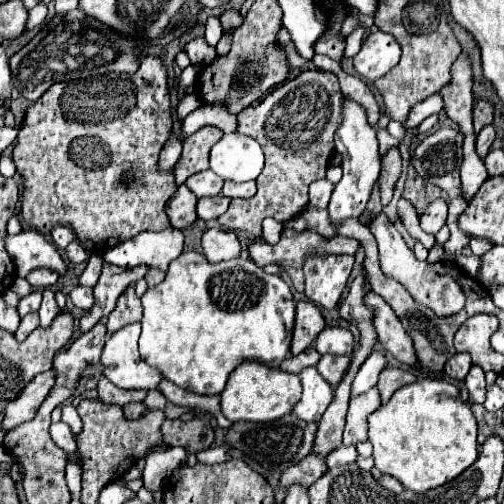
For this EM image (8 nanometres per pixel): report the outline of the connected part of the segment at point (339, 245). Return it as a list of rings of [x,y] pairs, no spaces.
[[[287,227],[283,233],[281,233],[281,239],[277,245],[269,245],[269,243],[253,243],[249,247],[249,253],[253,257],[253,261],[257,261],[261,267],[265,267],[267,263],[277,263],[283,267],[283,271],[287,273],[291,285],[303,293],[305,289],[305,283],[303,283],[303,263],[305,263],[305,257],[309,255],[339,255],[339,253],[355,253],[359,247],[359,241],[355,239],[349,239],[349,237],[341,237],[341,235],[335,235],[331,239],[325,239],[321,237],[319,233],[311,233],[311,231],[295,231],[291,227]]]

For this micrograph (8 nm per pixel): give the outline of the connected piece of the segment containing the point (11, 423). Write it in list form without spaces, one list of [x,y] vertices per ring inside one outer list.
[[[53,371],[39,373],[17,395],[17,399],[9,399],[9,403],[5,405],[5,415],[1,419],[3,431],[11,431],[13,427],[17,427],[17,425],[33,419],[35,413],[37,413],[37,409],[39,409],[39,405],[43,403],[43,399],[47,397],[49,389],[53,387],[53,383],[55,383]]]

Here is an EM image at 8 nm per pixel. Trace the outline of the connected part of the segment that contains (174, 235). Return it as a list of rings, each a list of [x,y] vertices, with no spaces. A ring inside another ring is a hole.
[[[167,227],[165,231],[145,231],[131,241],[117,243],[103,257],[107,263],[119,267],[137,267],[149,265],[159,271],[167,271],[169,263],[183,253],[183,233],[175,227]]]

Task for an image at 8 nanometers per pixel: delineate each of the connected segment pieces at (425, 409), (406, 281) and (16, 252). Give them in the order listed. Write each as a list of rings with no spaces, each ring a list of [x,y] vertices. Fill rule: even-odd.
[[[419,379],[411,385],[397,389],[387,405],[381,405],[375,413],[369,415],[369,441],[373,443],[375,467],[381,473],[399,479],[405,489],[421,493],[455,479],[479,455],[477,421],[469,403],[461,399],[461,393],[455,385],[437,379]]]
[[[379,213],[375,219],[369,221],[369,229],[377,239],[379,245],[379,263],[381,263],[381,271],[391,277],[397,279],[411,295],[417,303],[429,307],[437,317],[449,317],[457,311],[463,309],[465,305],[465,293],[459,285],[459,273],[461,269],[457,267],[457,263],[453,261],[437,261],[437,263],[429,263],[429,261],[419,261],[413,251],[405,245],[401,233],[395,229],[393,223],[389,223],[385,213]]]
[[[21,231],[19,235],[9,235],[9,237],[7,237],[7,251],[9,251],[9,255],[13,257],[17,277],[27,277],[29,271],[39,269],[39,267],[49,267],[49,269],[57,271],[60,275],[67,273],[65,261],[63,261],[63,257],[59,255],[59,251],[55,249],[55,245],[49,243],[49,241],[47,241],[41,233],[37,233],[37,231]]]

